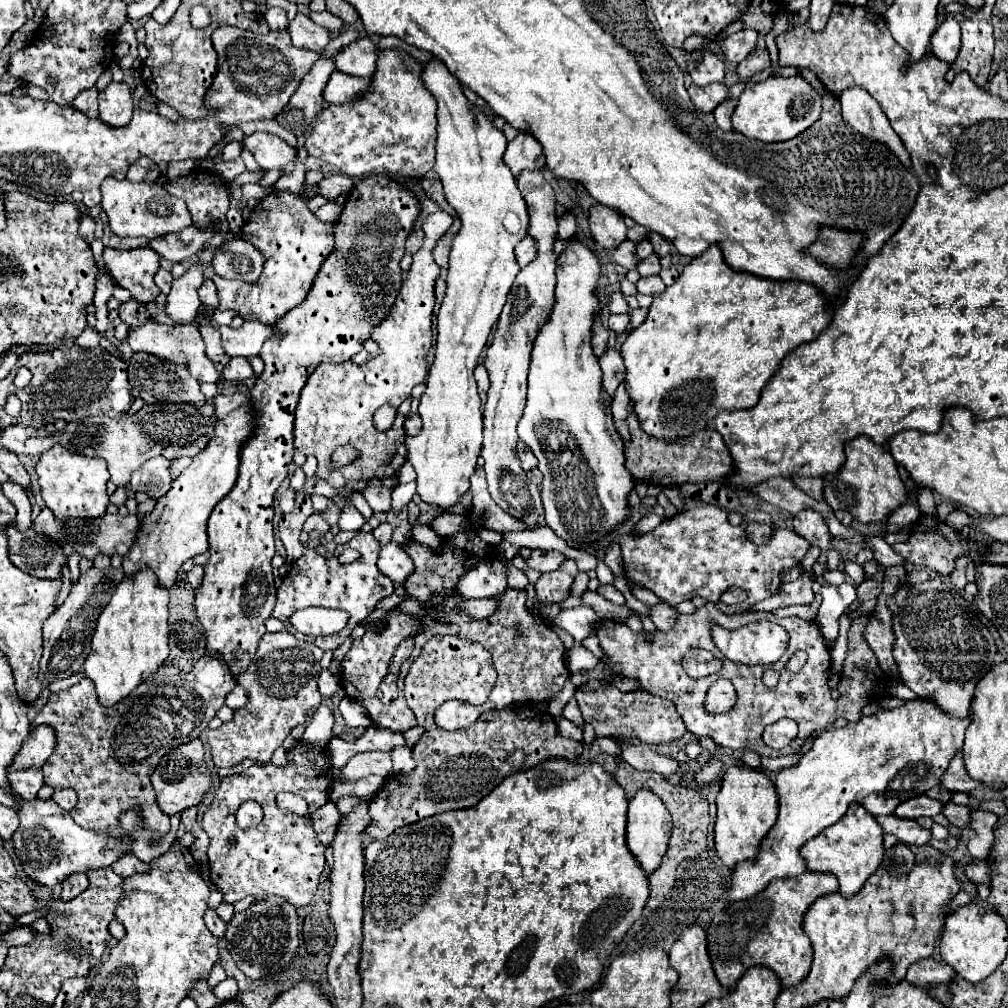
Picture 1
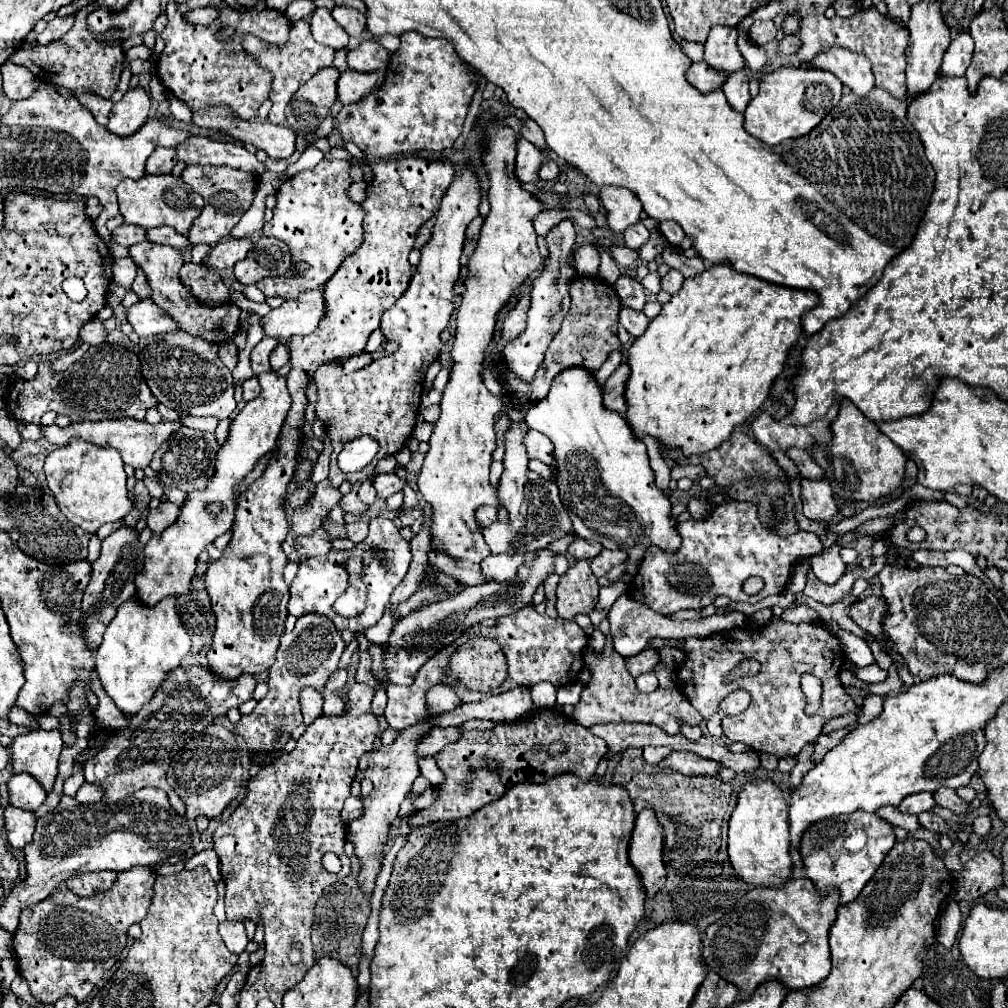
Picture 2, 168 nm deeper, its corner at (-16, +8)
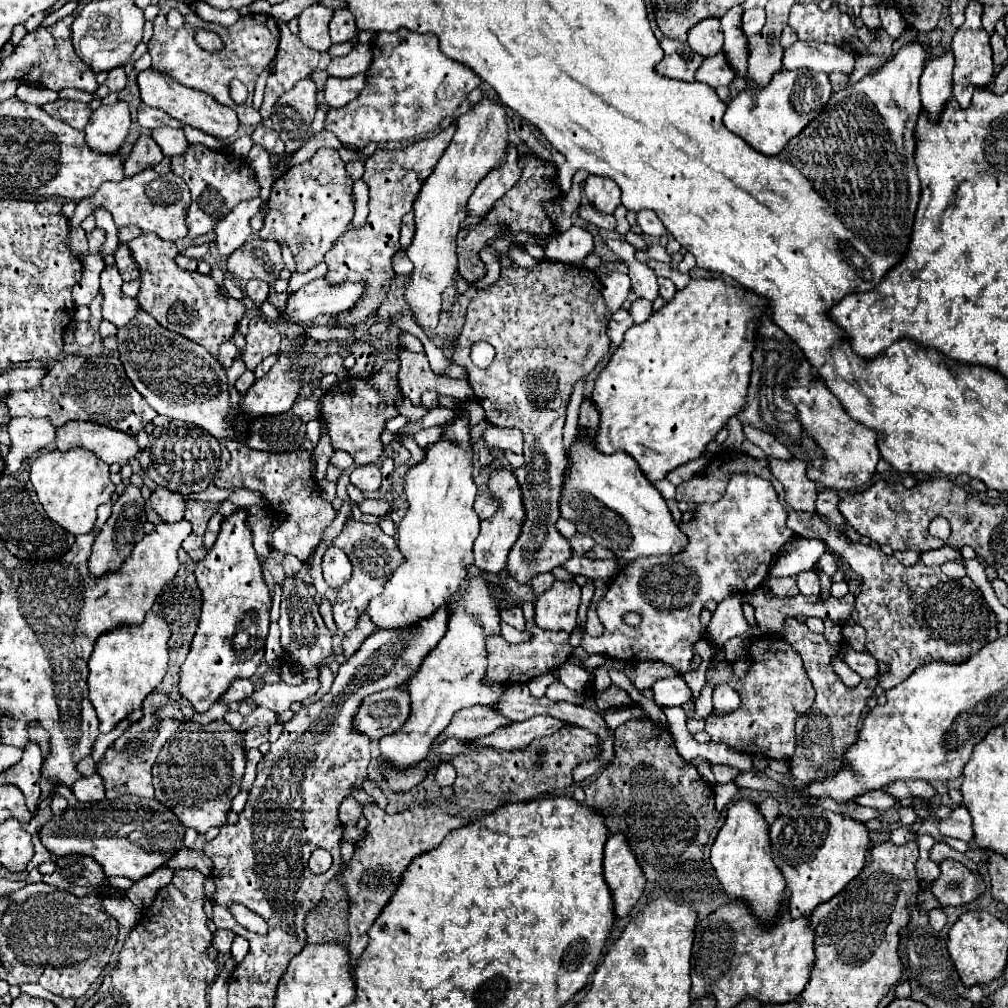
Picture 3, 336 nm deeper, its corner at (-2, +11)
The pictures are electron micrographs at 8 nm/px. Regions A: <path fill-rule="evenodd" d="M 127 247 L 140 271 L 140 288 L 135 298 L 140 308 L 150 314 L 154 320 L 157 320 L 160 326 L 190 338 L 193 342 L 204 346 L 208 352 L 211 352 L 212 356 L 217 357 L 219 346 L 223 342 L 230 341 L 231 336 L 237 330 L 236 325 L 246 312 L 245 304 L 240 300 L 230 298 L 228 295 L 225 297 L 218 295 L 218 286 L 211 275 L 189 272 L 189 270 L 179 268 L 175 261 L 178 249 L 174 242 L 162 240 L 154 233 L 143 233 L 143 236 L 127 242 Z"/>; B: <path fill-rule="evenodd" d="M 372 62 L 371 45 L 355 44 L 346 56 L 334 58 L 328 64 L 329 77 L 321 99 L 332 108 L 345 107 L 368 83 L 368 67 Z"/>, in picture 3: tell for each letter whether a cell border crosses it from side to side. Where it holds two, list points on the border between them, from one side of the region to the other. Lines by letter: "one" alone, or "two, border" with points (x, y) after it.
A: one
B: two, border (367, 74), (361, 72), (349, 77), (329, 76)

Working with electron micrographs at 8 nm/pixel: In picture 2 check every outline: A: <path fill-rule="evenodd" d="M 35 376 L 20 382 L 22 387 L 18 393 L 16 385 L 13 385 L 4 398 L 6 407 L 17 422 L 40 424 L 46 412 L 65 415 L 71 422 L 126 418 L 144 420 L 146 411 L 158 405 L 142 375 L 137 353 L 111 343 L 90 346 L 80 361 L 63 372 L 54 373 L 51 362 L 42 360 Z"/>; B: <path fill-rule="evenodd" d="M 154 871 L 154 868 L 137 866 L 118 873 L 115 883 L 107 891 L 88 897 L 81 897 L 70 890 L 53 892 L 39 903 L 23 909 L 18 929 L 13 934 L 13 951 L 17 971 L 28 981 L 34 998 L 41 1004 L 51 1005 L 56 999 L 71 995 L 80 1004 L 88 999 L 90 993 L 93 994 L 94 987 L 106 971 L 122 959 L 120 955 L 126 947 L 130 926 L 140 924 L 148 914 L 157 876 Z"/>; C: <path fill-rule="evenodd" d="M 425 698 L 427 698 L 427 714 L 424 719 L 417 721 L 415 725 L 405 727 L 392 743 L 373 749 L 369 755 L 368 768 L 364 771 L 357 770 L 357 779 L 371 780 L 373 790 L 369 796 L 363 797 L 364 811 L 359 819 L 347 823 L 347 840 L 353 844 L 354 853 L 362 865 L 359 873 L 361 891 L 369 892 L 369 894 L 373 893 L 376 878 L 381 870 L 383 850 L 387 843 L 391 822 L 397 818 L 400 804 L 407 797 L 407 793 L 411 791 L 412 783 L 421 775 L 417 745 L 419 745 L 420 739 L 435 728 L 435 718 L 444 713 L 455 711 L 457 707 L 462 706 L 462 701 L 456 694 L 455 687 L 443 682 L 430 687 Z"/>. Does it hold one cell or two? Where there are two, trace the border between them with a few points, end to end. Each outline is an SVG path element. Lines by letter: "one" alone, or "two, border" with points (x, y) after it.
A: one
B: one
C: one

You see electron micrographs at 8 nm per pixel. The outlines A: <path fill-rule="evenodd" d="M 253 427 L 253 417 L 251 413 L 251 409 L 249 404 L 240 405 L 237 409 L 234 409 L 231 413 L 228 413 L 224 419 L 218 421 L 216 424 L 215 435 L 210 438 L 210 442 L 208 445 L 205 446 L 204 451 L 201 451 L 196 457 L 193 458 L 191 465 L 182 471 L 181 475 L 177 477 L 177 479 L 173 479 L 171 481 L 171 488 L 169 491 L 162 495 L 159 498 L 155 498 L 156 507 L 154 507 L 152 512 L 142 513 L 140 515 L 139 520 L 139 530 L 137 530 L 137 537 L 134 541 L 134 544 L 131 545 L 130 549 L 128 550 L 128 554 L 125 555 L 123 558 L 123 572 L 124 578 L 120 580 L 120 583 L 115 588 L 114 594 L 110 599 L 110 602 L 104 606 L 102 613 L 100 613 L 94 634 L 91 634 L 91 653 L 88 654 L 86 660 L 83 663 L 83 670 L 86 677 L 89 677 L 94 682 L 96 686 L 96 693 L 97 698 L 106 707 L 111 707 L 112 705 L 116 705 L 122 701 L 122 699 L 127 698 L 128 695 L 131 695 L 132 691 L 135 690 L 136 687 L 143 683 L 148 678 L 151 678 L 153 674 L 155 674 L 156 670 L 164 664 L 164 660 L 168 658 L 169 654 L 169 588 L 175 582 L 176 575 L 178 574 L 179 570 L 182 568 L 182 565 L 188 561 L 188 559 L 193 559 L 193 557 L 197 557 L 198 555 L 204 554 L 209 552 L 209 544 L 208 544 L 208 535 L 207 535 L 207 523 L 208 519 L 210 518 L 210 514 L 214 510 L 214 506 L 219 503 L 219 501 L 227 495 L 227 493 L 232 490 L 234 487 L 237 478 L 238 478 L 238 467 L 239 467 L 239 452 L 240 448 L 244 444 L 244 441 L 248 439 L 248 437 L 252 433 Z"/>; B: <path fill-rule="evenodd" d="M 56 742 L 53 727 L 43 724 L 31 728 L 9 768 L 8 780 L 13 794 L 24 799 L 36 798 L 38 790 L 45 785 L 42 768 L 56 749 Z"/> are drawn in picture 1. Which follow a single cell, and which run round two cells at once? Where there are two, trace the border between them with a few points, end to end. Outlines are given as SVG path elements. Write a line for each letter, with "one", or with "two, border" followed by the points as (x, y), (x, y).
A: two, border (125, 574), (135, 573), (146, 567), (155, 574), (162, 586), (168, 588)
B: two, border (41, 768), (39, 766), (28, 766), (24, 769), (9, 770)

